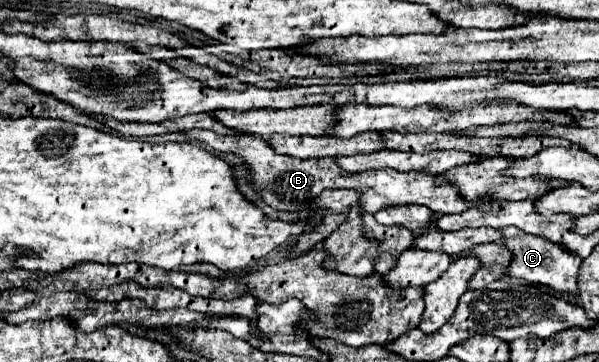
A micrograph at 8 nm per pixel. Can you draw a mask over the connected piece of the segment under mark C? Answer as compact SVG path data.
M504 228L500 230L502 234L502 244L504 248L508 248L512 252L512 262L506 270L506 276L512 278L520 278L526 284L532 286L550 286L556 292L568 292L578 296L578 266L582 262L582 258L574 252L570 252L566 246L558 246L554 242L546 242L544 238L534 238L532 234L526 234L522 230L514 230L514 228Z

